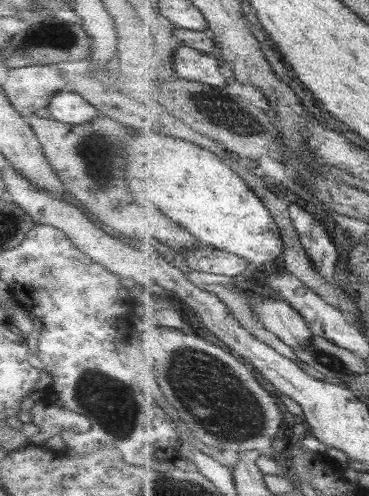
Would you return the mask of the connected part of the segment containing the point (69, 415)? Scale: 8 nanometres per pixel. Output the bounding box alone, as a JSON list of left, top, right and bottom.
[29,403,90,447]

